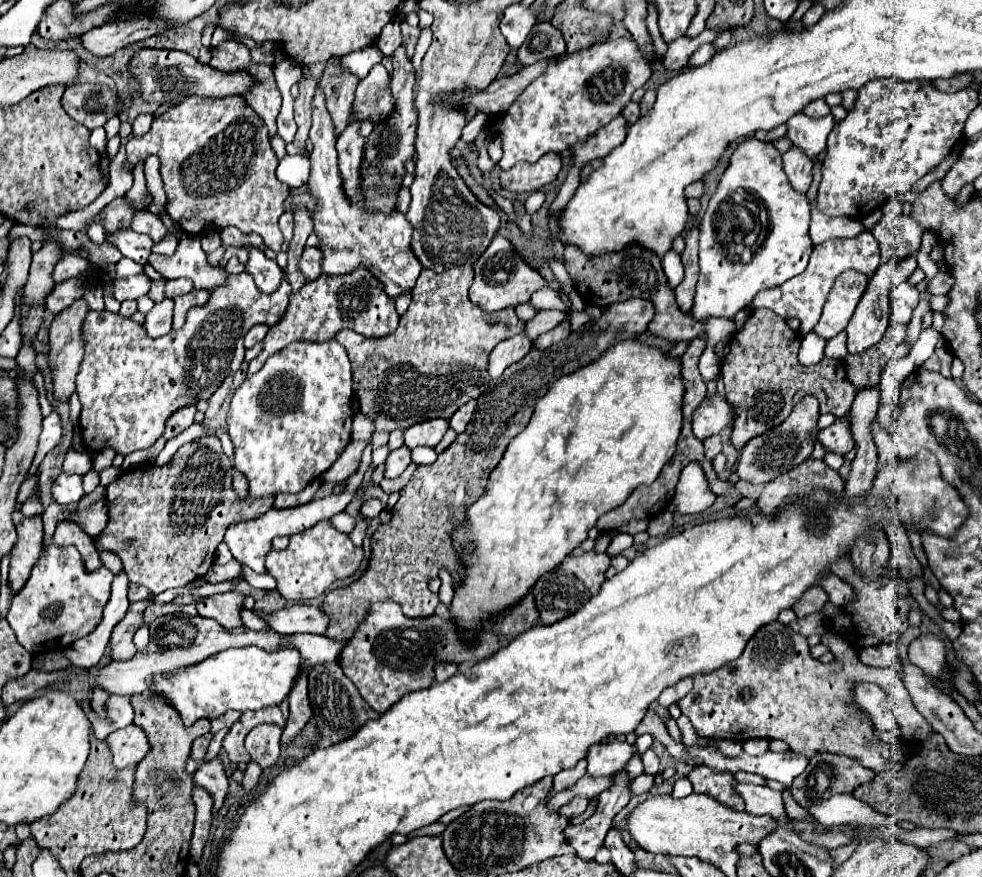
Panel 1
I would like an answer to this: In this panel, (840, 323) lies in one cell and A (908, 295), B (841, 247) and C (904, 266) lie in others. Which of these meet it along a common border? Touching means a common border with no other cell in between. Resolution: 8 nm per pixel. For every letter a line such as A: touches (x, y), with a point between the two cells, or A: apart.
A: apart
B: touches (832, 287)
C: touches (857, 304)

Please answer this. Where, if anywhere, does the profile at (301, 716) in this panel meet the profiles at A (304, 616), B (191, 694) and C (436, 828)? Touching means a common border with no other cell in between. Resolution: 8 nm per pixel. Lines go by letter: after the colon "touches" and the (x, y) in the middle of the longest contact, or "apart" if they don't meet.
A: apart
B: touches (295, 681)
C: apart

